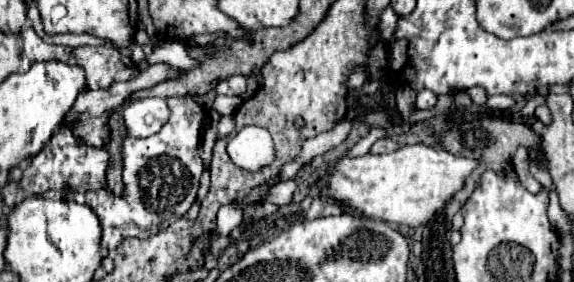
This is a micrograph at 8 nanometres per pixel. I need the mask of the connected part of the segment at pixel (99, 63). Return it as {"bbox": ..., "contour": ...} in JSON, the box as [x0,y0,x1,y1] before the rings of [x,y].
{"bbox":[73,47,135,89],"contour":[[[77,47],[73,51],[77,65],[85,69],[89,89],[109,87],[113,81],[125,81],[135,75],[135,63],[121,57],[115,49],[99,47]]]}

